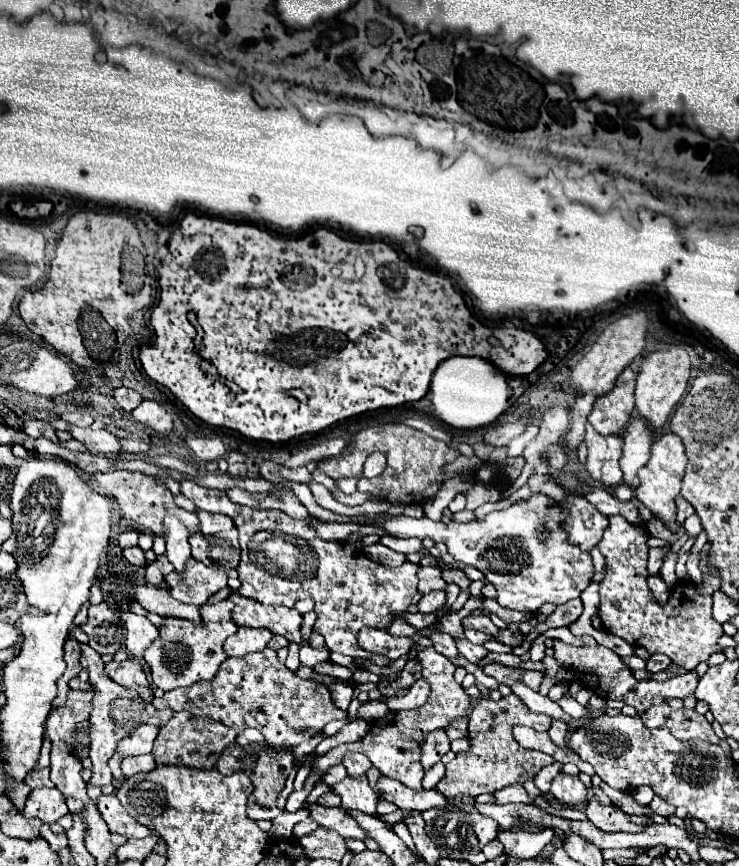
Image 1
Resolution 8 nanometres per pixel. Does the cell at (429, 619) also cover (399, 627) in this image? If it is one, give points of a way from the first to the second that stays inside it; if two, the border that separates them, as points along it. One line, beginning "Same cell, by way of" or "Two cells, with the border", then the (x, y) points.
Two cells, with the border (401, 616), (402, 618), (404, 618), (404, 620), (407, 620), (412, 626), (414, 626), (414, 628), (416, 628), (416, 630), (419, 631)

